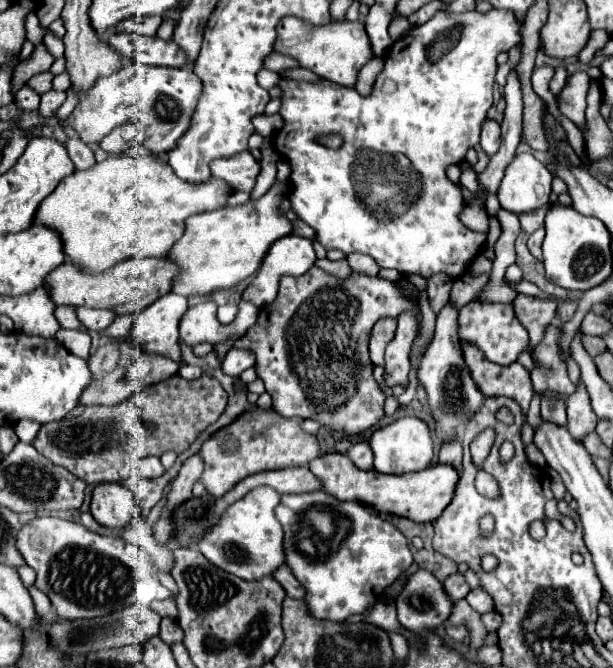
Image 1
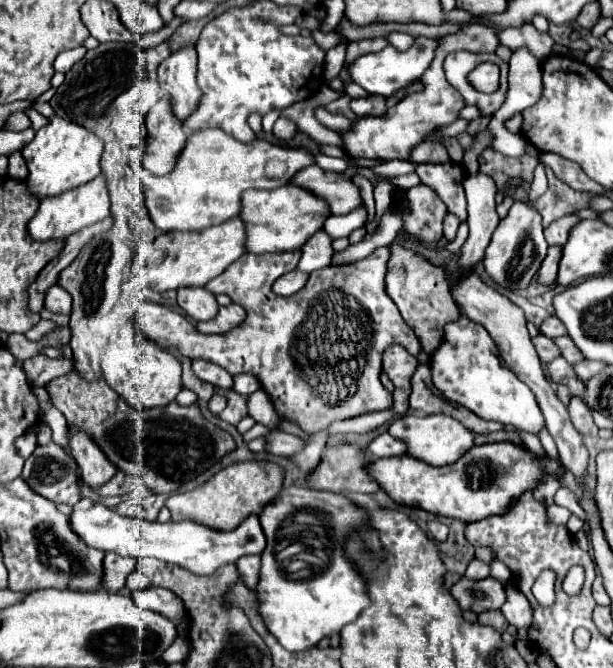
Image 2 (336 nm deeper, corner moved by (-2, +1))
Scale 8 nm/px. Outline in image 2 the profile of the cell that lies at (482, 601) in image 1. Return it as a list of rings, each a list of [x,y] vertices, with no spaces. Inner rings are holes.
[[[506,587],[506,601],[500,607],[500,611],[508,619],[508,623],[514,625],[516,629],[528,627],[532,623],[530,603],[528,603],[528,599],[516,587]]]

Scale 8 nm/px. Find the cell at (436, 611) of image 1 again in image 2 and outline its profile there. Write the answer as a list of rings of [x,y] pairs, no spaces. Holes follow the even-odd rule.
[[[462,577],[458,583],[450,587],[450,595],[458,601],[460,609],[482,613],[490,609],[500,609],[504,603],[504,585],[492,577],[486,577],[482,581],[474,581],[468,577]]]

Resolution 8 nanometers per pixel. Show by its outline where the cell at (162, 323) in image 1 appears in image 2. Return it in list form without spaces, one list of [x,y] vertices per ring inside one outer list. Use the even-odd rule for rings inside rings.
[[[134,317],[118,331],[118,339],[108,343],[102,355],[102,373],[110,387],[122,395],[132,407],[162,407],[176,399],[182,387],[182,365],[158,343],[144,339],[136,327]]]

